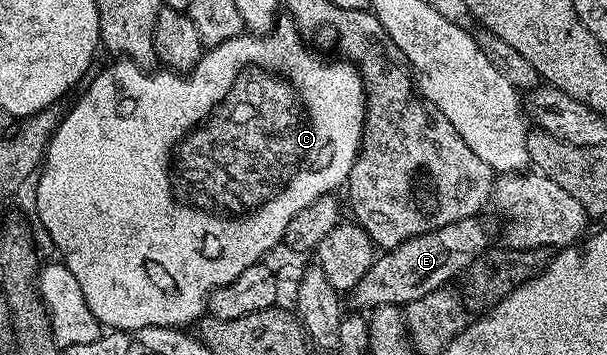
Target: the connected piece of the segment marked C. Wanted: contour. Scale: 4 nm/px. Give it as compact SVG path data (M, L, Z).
M283 16L268 33L244 32L225 44L210 47L203 59L186 73L159 68L156 74L147 74L151 72L136 62L115 60L95 79L90 79L91 87L76 100L72 110L70 107L64 113L63 123L55 130L47 146L39 170L35 214L47 229L52 244L59 249L58 257L63 265L73 272L81 288L81 296L85 296L85 304L89 304L89 312L93 312L100 327L111 332L134 332L151 326L187 328L190 322L191 325L198 323L204 317L212 292L237 280L245 268L262 263L266 259L263 257L283 242L285 228L289 228L289 220L293 220L297 212L309 208L313 200L338 191L338 186L340 189L346 183L355 156L363 144L367 97L355 66L346 60L327 63L323 58L326 57L322 53L309 48L304 42L290 17Z

